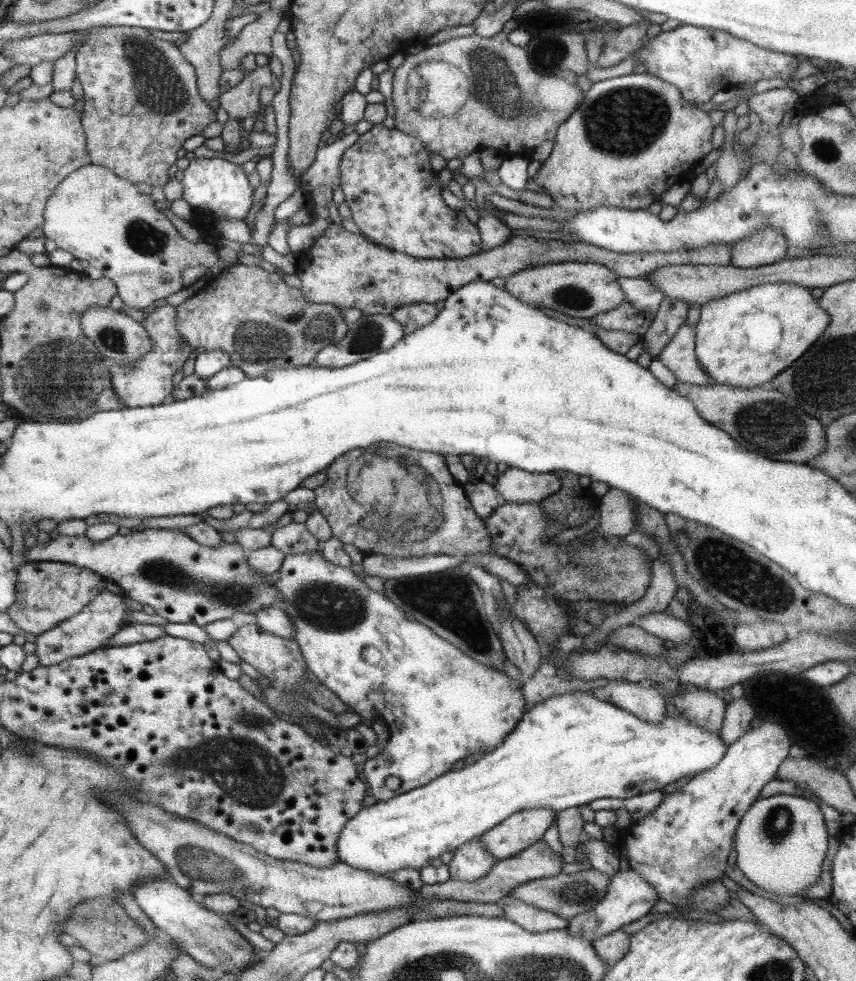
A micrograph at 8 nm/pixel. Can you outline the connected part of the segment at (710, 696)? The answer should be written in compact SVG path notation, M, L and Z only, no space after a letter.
M697 689L694 692L675 695L675 708L692 723L710 731L721 732L727 704L724 697L710 689Z

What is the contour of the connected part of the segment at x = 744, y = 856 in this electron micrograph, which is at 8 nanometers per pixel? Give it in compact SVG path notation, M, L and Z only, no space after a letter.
M777 794L762 798L756 800L740 819L735 836L736 852L738 853L736 865L748 878L749 883L767 892L781 896L800 894L799 891L818 882L824 859L827 856L829 838L824 815L814 800L790 794Z

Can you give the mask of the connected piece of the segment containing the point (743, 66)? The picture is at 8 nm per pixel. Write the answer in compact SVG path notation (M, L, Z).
M688 24L675 30L662 31L656 38L645 40L650 42L644 48L632 52L632 56L639 58L640 64L646 66L648 73L678 87L682 98L697 106L711 100L718 90L734 89L744 82L778 77L789 81L802 59L792 54L760 48L744 38L732 36L722 30Z

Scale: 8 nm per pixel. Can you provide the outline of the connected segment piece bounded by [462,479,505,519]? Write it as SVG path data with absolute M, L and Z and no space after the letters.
M473 479L468 480L462 485L472 508L480 518L488 518L498 507L505 504L505 499L497 493L496 487L482 479L475 482Z

